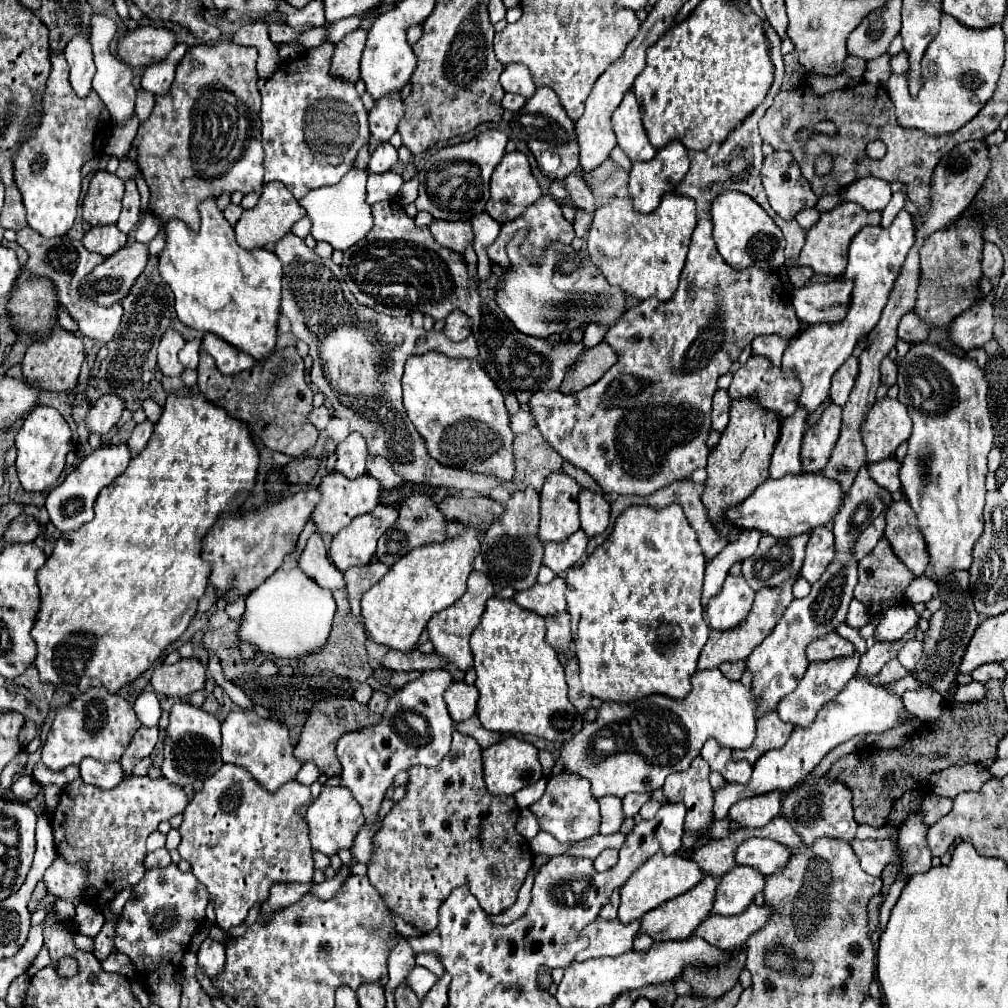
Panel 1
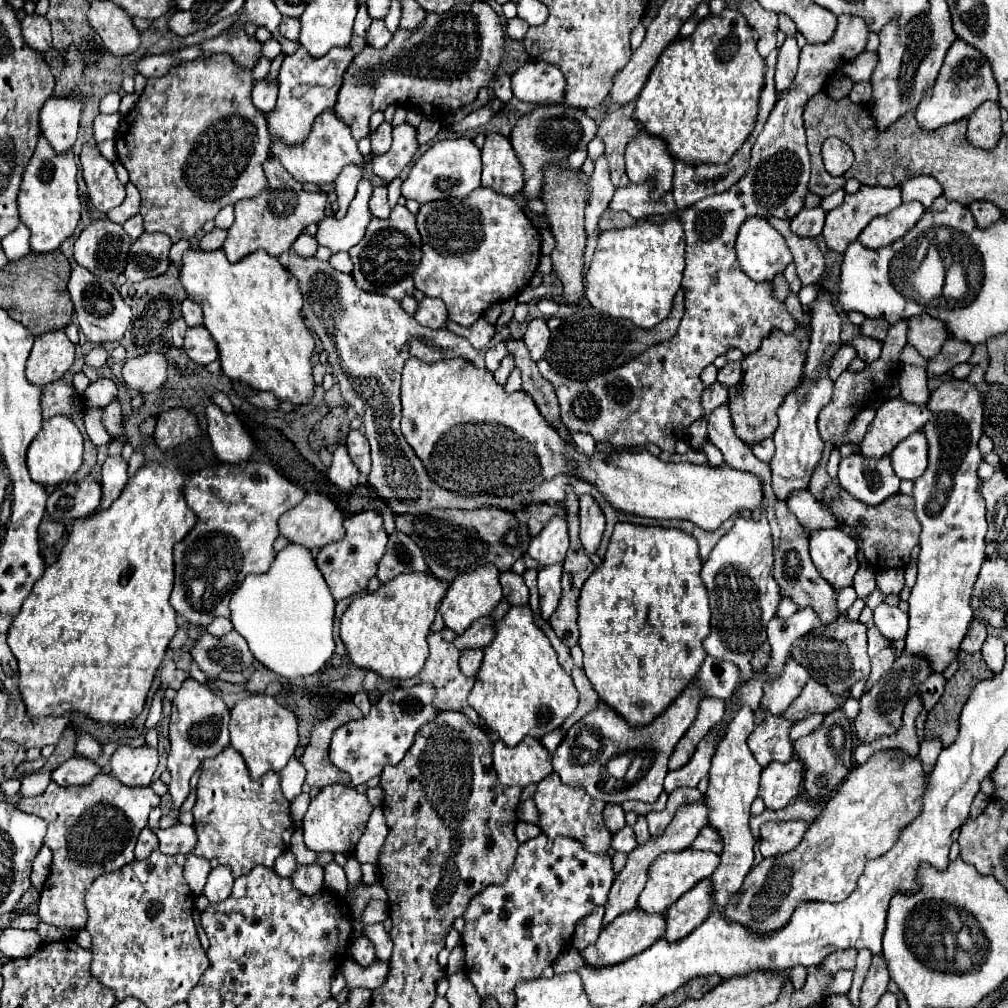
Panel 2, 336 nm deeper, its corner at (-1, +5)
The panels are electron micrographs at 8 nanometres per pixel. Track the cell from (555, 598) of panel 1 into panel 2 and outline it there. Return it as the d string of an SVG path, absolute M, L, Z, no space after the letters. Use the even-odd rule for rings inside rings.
M503 572L501 574L501 586L503 586L503 596L505 600L513 604L529 604L529 588L523 582L523 576L515 572Z

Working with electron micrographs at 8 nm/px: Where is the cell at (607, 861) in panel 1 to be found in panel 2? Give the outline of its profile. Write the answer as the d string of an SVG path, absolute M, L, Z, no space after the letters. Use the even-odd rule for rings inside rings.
M631 826L621 828L621 830L615 832L613 838L611 838L611 848L613 848L615 852L625 852L625 854L629 854L635 846L637 846L637 842L635 842L635 834L633 834L633 828L631 828Z

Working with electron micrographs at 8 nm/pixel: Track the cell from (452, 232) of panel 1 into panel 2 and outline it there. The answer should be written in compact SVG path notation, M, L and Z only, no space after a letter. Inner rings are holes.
M479 188L461 200L447 198L423 204L417 214L417 228L423 238L423 260L415 270L415 286L425 296L441 298L449 310L449 318L461 326L471 326L493 302L517 296L517 290L523 290L537 272L541 232L509 196L497 194L489 188Z

